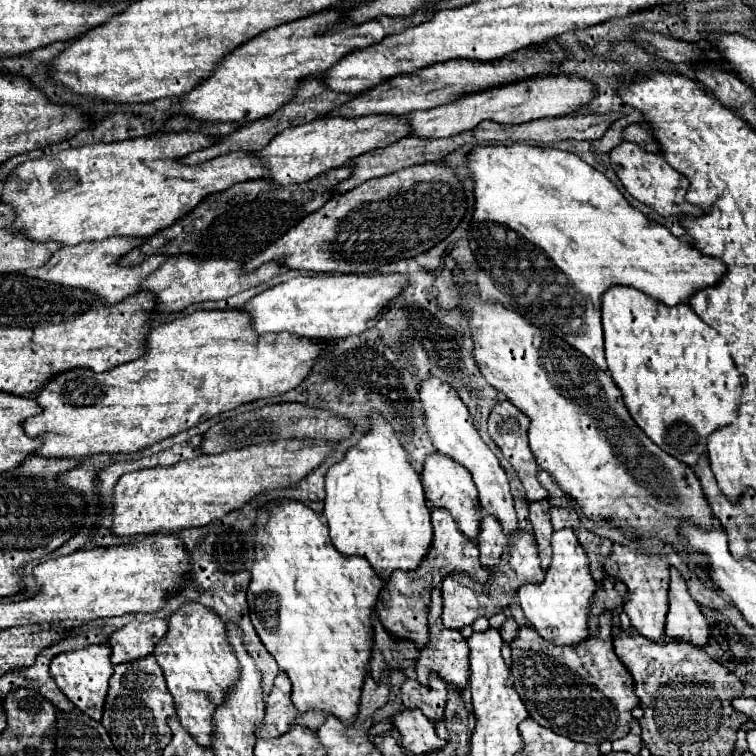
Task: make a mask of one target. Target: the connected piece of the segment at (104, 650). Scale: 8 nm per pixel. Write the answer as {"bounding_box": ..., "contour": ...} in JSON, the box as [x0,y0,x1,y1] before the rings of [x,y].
{"bounding_box":[50,644,112,720],"contour":[[[88,644],[74,652],[62,652],[52,658],[50,674],[56,680],[58,688],[68,696],[68,700],[86,712],[90,718],[100,720],[102,718],[102,706],[104,706],[104,694],[108,692],[108,680],[112,676],[112,662],[110,662],[110,646],[108,644]]]}

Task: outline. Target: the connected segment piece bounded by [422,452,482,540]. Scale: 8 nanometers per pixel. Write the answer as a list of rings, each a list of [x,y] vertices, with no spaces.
[[[440,452],[428,454],[428,458],[424,462],[424,470],[422,470],[422,486],[424,486],[426,500],[432,506],[442,506],[442,508],[450,510],[450,514],[456,520],[458,528],[470,540],[478,538],[478,526],[480,526],[480,520],[482,520],[482,516],[480,516],[482,508],[476,502],[476,486],[472,486],[472,478],[470,478],[468,470],[464,470],[464,466],[460,466],[458,462],[454,462],[452,458],[448,458],[446,454],[440,454]]]

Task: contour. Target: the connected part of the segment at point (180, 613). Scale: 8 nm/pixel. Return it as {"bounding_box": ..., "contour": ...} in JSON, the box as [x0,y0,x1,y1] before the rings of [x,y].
{"bounding_box":[154,600,236,746],"contour":[[[198,600],[184,602],[174,614],[170,614],[168,632],[156,642],[154,656],[164,672],[168,692],[174,696],[174,708],[182,726],[202,746],[210,746],[208,734],[212,734],[212,724],[208,722],[208,718],[212,716],[212,706],[216,706],[216,702],[224,698],[224,686],[232,686],[232,682],[236,682],[236,656],[232,654],[232,650],[228,650],[228,640],[224,638],[224,622],[212,608],[202,606]]]}

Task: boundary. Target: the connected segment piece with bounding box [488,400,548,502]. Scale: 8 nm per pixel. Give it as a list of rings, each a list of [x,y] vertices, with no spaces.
[[[500,400],[494,410],[490,412],[490,418],[488,418],[488,434],[490,438],[494,440],[494,444],[502,450],[504,458],[512,464],[512,468],[518,472],[520,476],[520,482],[526,490],[526,498],[530,502],[534,500],[542,500],[542,498],[548,498],[548,490],[542,488],[542,484],[536,480],[536,470],[538,470],[538,464],[530,452],[530,446],[528,446],[528,426],[530,426],[530,420],[526,414],[522,414],[510,400]]]

